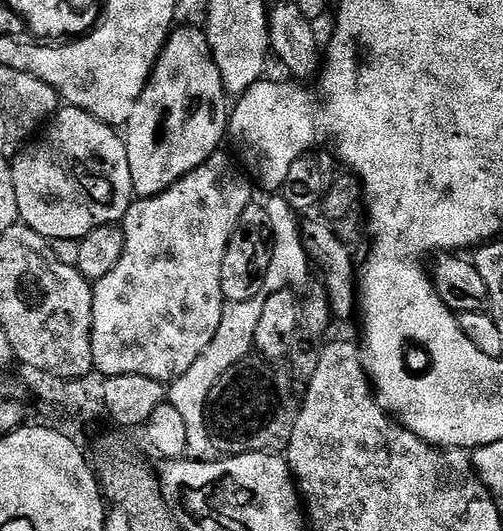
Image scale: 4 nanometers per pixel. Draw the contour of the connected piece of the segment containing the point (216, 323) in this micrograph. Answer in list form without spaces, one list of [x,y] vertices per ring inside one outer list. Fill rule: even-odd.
[[[220,151],[214,153],[201,167],[189,171],[175,185],[170,185],[163,193],[156,197],[144,197],[132,200],[131,206],[123,216],[121,230],[124,235],[124,251],[119,262],[103,278],[94,282],[93,288],[93,327],[91,328],[91,342],[93,343],[93,363],[95,369],[107,377],[115,376],[145,376],[146,379],[157,380],[162,383],[170,383],[177,380],[193,363],[197,363],[197,355],[213,343],[213,335],[217,335],[217,327],[221,327],[221,315],[223,314],[224,300],[221,291],[221,263],[225,259],[225,251],[229,247],[229,239],[237,227],[239,210],[246,211],[253,203],[251,189],[253,182],[246,172],[237,164],[236,158],[230,152]]]

